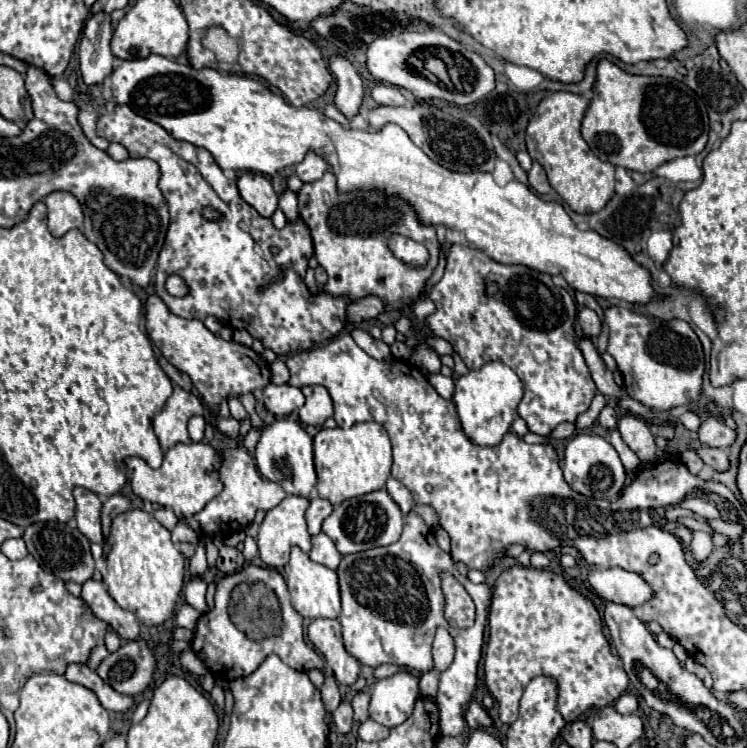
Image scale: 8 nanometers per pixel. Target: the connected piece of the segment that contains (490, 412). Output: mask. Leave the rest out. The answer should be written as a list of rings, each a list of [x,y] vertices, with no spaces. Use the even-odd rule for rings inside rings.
[[[492,361],[492,363],[484,363],[480,369],[472,369],[466,375],[460,375],[454,383],[452,401],[456,405],[464,433],[476,445],[494,447],[510,431],[522,395],[524,395],[524,387],[518,375],[508,365]]]

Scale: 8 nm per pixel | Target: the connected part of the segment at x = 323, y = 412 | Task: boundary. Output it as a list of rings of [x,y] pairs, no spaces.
[[[304,387],[302,393],[306,397],[306,403],[300,409],[302,423],[322,425],[328,417],[332,417],[332,399],[324,387]]]

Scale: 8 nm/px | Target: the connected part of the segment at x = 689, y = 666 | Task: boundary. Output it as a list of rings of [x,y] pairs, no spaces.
[[[689,657],[685,661],[685,668],[689,672],[695,674],[707,688],[712,688],[713,679],[709,673],[709,671],[697,661],[694,661],[692,657]]]

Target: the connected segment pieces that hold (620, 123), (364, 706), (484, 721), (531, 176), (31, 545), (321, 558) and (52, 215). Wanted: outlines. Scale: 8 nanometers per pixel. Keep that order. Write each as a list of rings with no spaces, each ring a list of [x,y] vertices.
[[[600,59],[590,107],[582,119],[582,137],[592,153],[630,171],[652,173],[666,161],[698,155],[708,141],[708,115],[702,99],[682,81],[624,73],[614,63]]]
[[[360,691],[354,695],[352,699],[352,709],[354,709],[354,721],[362,723],[368,719],[368,703],[370,703],[370,693],[368,691]]]
[[[472,701],[468,711],[466,711],[466,723],[468,723],[470,729],[480,729],[480,727],[492,727],[494,725],[488,711],[482,705],[478,705],[476,701]]]
[[[532,163],[532,169],[528,171],[528,181],[530,181],[530,187],[538,193],[538,195],[546,195],[550,191],[550,183],[546,179],[546,173],[544,173],[544,167],[540,163]]]
[[[34,523],[26,527],[24,543],[34,559],[42,565],[46,573],[52,573],[64,581],[84,583],[94,575],[94,559],[90,553],[90,541],[68,523]]]
[[[318,533],[318,535],[314,535],[314,537],[312,537],[312,551],[310,551],[310,559],[312,559],[314,563],[326,565],[326,567],[330,567],[330,569],[336,569],[336,567],[338,567],[338,563],[340,563],[340,559],[342,559],[342,555],[338,553],[338,549],[336,549],[334,541],[332,541],[328,535]]]
[[[50,193],[44,203],[48,207],[48,229],[54,237],[62,237],[70,229],[82,229],[84,213],[72,193]]]

